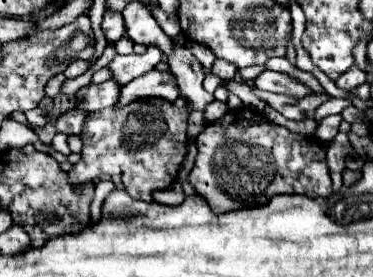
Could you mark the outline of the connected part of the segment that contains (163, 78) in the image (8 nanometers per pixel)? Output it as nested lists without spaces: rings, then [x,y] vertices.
[[[151,70],[149,74],[143,74],[141,78],[121,86],[121,98],[117,106],[127,106],[137,98],[161,98],[173,102],[177,96],[177,80],[171,72]]]

